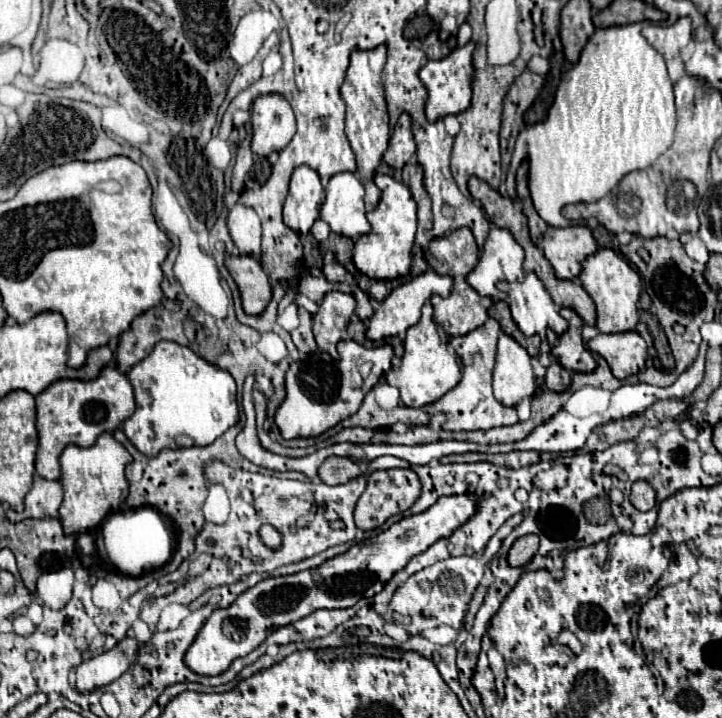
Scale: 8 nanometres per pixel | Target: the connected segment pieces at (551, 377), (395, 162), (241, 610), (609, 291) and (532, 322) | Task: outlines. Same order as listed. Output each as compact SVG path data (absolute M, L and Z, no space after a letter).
M553 359L545 373L545 385L547 385L547 389L561 393L571 385L571 373Z
M403 113L391 133L389 147L383 155L383 161L395 171L399 171L407 161L411 161L413 155L415 155L415 141L411 133L411 121L409 121L409 115Z
M475 493L439 497L437 503L427 511L397 521L375 539L365 539L353 545L347 553L337 555L315 569L259 581L255 587L239 595L233 605L211 613L197 639L189 647L185 663L199 675L221 675L235 659L245 657L247 653L257 649L271 631L295 623L317 609L353 607L359 599L373 597L397 571L401 571L409 563L411 557L423 553L435 541L449 537L477 509L479 497Z
M609 247L597 249L595 255L589 255L583 261L579 279L581 279L583 289L589 293L589 297L595 303L595 309L597 309L595 327L601 333L621 333L621 331L635 329L635 325L639 321L637 301L641 295L641 277L619 251L609 249Z
M527 273L523 283L499 282L497 287L507 294L511 315L527 337L547 329L555 333L567 329L567 321L559 315L557 305L535 273Z

